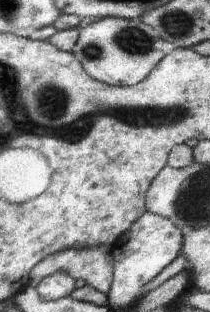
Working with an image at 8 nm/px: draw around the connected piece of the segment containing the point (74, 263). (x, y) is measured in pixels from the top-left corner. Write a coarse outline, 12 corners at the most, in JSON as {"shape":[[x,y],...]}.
{"shape":[[111,246],[71,247],[32,268],[36,286],[63,271],[103,294],[114,277]]}

